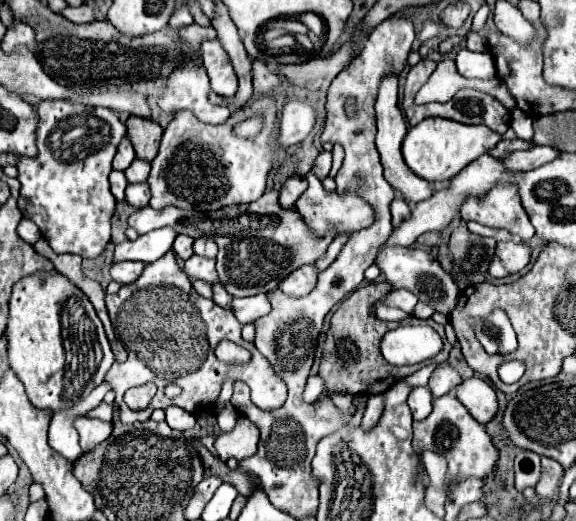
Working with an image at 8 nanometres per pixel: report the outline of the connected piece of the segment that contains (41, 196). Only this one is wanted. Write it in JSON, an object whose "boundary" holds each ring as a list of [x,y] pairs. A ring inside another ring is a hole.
{"boundary":[[[64,99],[42,101],[42,103],[38,105],[38,113],[40,113],[40,125],[38,125],[38,151],[40,151],[40,153],[38,153],[38,157],[34,157],[34,159],[22,157],[22,159],[18,161],[18,173],[20,173],[20,175],[18,175],[18,181],[22,183],[18,207],[20,207],[20,211],[22,211],[24,217],[32,219],[32,221],[40,227],[44,239],[50,243],[50,247],[52,247],[56,253],[74,253],[74,255],[80,255],[80,257],[98,257],[98,255],[106,249],[106,245],[108,245],[108,241],[110,241],[110,217],[112,217],[112,213],[114,213],[116,199],[114,199],[114,195],[110,193],[108,175],[110,175],[110,171],[112,171],[112,159],[114,159],[114,155],[116,155],[116,147],[118,147],[120,139],[126,135],[126,125],[118,119],[118,115],[116,115],[112,109],[74,105],[72,101],[64,101]],[[74,119],[78,119],[78,121],[82,121],[82,123],[76,125]]]}

